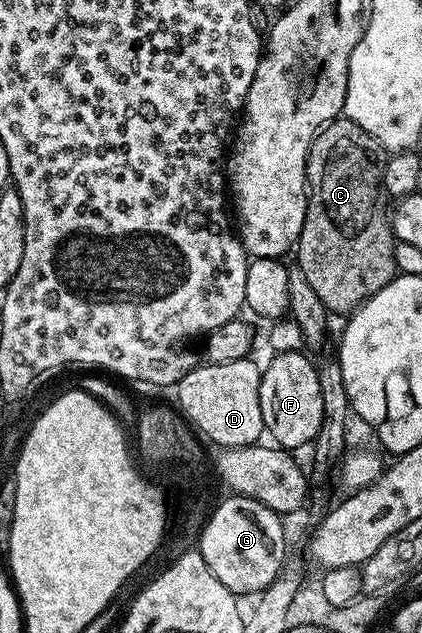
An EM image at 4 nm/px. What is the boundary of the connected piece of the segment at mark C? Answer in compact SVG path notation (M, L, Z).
M339 117L327 123L306 158L306 181L312 188L306 201L306 220L296 244L297 270L304 273L308 285L320 297L327 312L349 316L364 301L394 280L394 227L390 224L391 212L386 211L382 174L386 168L384 148L350 119Z

